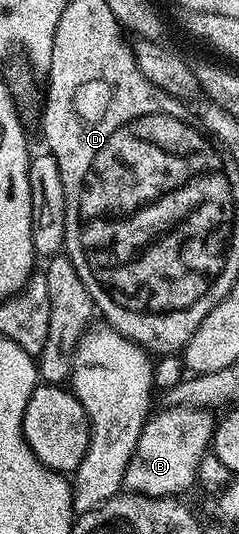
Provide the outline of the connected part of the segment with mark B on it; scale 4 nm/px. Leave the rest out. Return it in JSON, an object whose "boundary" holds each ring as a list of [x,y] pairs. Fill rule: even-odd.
{"boundary":[[[166,408],[162,412],[155,411],[147,420],[140,434],[140,442],[136,442],[136,450],[128,462],[125,487],[141,496],[173,496],[181,497],[190,487],[195,487],[198,478],[198,467],[208,455],[214,439],[216,416],[205,408]]]}

